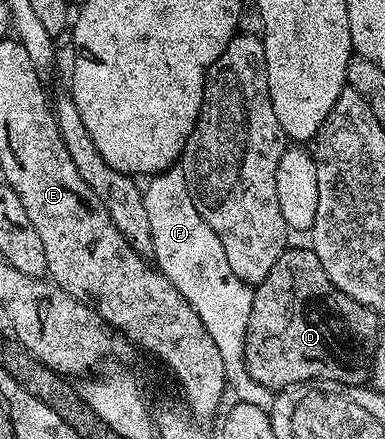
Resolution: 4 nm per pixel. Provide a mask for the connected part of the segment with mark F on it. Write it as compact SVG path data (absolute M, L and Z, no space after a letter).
M173 165L167 171L151 176L147 183L143 193L146 217L150 220L151 256L170 285L190 301L202 325L206 325L206 333L210 333L226 369L227 398L232 403L271 408L273 392L254 381L250 369L244 364L246 325L250 325L253 288L234 277L234 269L230 269L230 261L226 261L226 249L222 249L218 233L206 225L196 200L192 198L183 167Z

